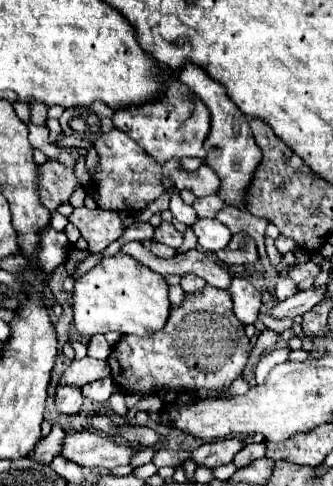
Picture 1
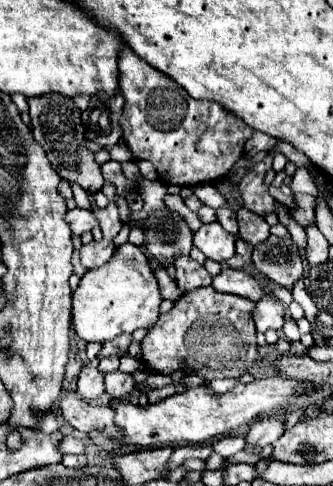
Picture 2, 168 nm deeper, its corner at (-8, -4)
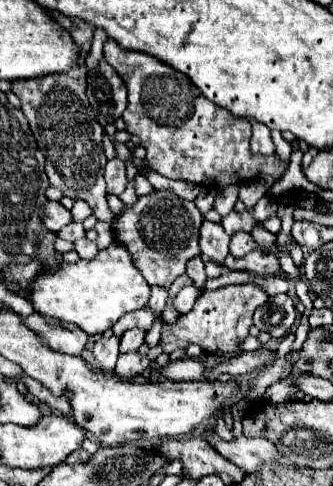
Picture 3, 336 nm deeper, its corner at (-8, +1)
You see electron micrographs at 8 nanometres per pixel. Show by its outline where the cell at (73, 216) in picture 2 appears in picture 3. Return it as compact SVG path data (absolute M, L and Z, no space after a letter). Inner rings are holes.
M48 201L44 205L44 215L40 217L44 219L44 225L48 227L48 231L52 233L58 233L64 225L72 223L72 215L68 209L64 209L58 201Z

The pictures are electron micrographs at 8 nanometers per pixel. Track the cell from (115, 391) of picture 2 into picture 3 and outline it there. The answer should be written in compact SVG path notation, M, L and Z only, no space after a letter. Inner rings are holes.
M130 351L130 353L122 353L118 357L118 365L116 365L116 375L122 379L132 379L136 375L142 375L146 367L150 367L150 359L148 355L140 355L138 351Z

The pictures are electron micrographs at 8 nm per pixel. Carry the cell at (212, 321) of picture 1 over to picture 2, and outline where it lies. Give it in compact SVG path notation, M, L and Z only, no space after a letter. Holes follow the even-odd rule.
M212 286L196 288L192 292L184 292L174 308L166 314L160 314L160 320L148 330L148 334L142 340L142 362L156 374L162 376L172 376L174 372L180 374L196 374L204 380L212 378L240 378L242 374L250 372L250 368L258 360L258 344L256 344L256 328L252 320L252 308L254 302L236 294L220 294ZM182 362L186 368L194 370L180 370Z

